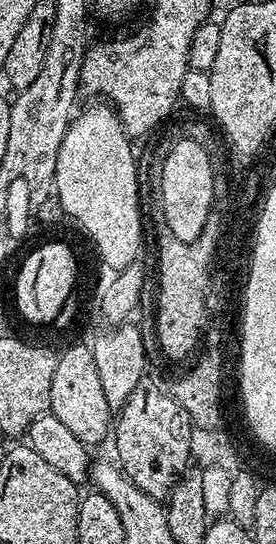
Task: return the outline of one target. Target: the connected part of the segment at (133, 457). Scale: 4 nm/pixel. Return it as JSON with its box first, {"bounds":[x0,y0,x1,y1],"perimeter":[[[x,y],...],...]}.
{"bounds":[112,379,191,499],"perimeter":[[[150,379],[143,380],[117,414],[112,429],[112,442],[118,452],[116,461],[122,472],[132,479],[132,483],[136,483],[136,487],[140,487],[140,491],[157,499],[170,496],[191,464],[186,457],[186,417],[163,397],[162,388],[161,384],[153,385]]]}

